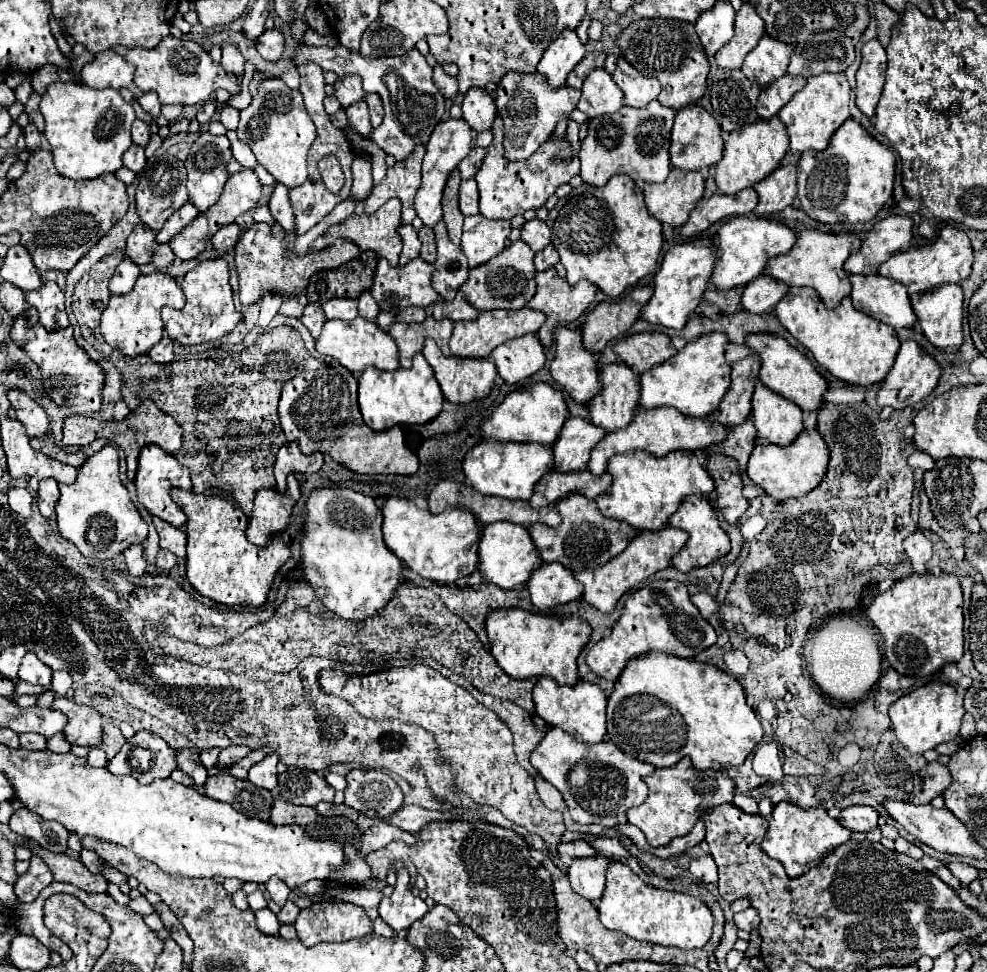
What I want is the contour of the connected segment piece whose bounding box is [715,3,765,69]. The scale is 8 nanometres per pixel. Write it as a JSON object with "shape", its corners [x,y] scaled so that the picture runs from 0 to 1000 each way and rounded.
{"shape":[[[753,3],[747,11],[743,40],[724,57],[726,67],[733,71],[751,71],[753,61],[769,44],[773,36],[773,20],[769,20],[769,15],[759,3]]]}

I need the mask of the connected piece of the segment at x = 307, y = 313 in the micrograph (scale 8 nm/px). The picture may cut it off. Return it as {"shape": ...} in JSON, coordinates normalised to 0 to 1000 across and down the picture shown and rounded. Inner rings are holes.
{"shape":[[[313,312],[313,314],[307,318],[305,332],[313,338],[313,343],[315,343],[317,349],[323,349],[325,336],[327,336],[327,332],[329,332],[329,324],[327,324],[325,314],[323,314],[323,312]]]}

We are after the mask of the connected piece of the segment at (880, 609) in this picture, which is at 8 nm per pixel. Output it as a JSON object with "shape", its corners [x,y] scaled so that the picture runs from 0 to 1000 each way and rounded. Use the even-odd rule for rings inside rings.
{"shape":[[[961,590],[921,592],[909,598],[901,608],[891,610],[878,627],[878,635],[895,653],[895,672],[901,684],[917,697],[941,697],[959,682],[970,682],[976,676],[976,608],[972,596]]]}

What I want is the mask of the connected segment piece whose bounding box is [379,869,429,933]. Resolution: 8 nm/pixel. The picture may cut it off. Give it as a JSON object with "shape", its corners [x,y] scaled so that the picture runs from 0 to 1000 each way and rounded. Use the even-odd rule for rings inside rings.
{"shape":[[[402,894],[402,908],[394,923],[384,929],[384,943],[400,958],[412,958],[422,945],[433,941],[435,933],[431,927],[414,917],[414,898],[412,894]]]}

